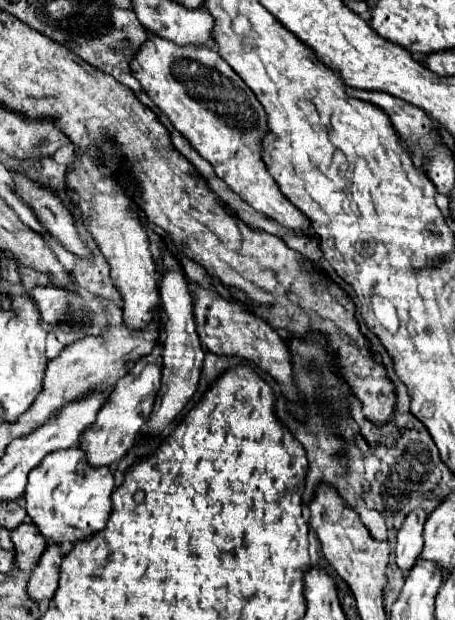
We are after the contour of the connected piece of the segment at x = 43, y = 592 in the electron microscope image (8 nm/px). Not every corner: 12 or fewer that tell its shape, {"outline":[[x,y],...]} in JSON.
{"outline":[[48,545],[28,581],[34,603],[58,587],[60,547]]}

